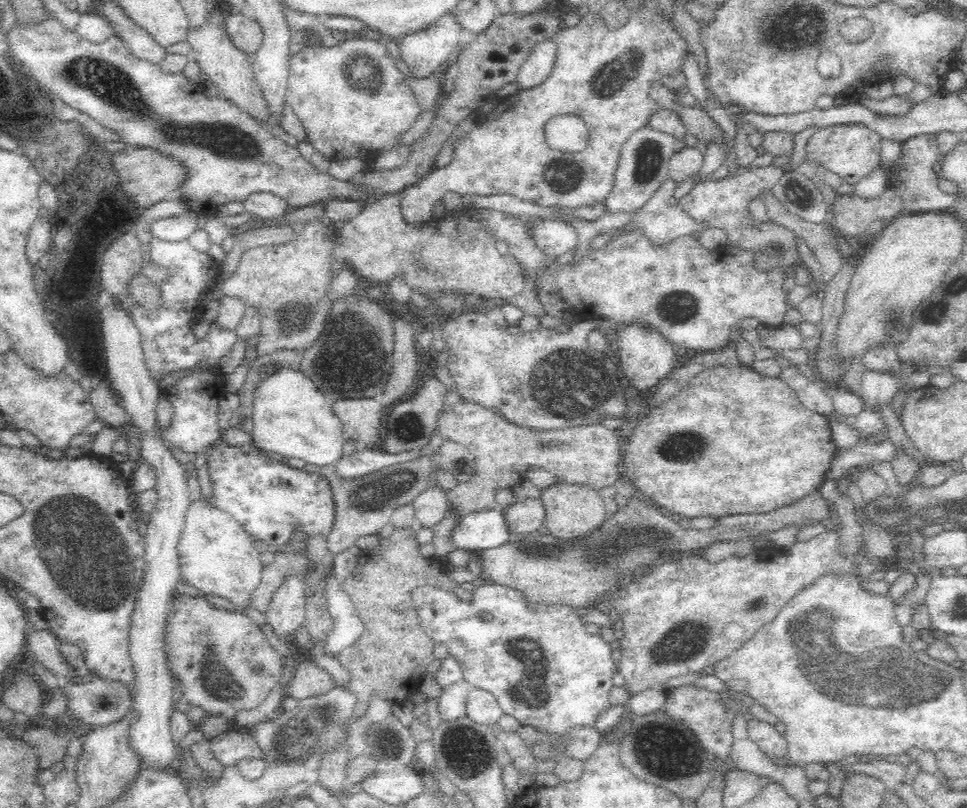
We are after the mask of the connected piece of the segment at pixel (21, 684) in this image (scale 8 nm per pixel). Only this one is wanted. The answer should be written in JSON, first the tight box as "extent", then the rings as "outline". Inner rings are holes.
{"extent":[2,666,46,720],"outline":[[[16,666],[14,672],[14,684],[10,684],[2,694],[4,704],[14,712],[22,712],[26,718],[30,716],[32,720],[38,720],[42,704],[46,702],[44,686],[36,676],[32,678],[28,672],[20,672],[20,668]]]}

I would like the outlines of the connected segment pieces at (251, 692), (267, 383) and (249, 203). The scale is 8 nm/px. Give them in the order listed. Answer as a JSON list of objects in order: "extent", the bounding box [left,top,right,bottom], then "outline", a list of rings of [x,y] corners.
[{"extent":[164,594,282,716],"outline":[[[176,594],[172,600],[164,626],[164,658],[176,682],[178,698],[192,708],[200,706],[208,716],[258,708],[282,676],[280,656],[268,644],[260,624],[244,612],[214,608],[206,598]]]},{"extent":[252,368,344,466],"outline":[[[280,368],[274,374],[260,374],[262,382],[254,386],[252,402],[252,444],[262,452],[288,456],[296,464],[334,466],[344,454],[342,420],[332,410],[332,402],[322,396],[316,384],[300,370]]]},{"extent":[244,192,292,224],"outline":[[[270,192],[252,194],[244,202],[244,206],[246,206],[246,212],[256,216],[256,222],[262,222],[262,224],[274,224],[276,220],[282,220],[292,210],[284,198]]]}]

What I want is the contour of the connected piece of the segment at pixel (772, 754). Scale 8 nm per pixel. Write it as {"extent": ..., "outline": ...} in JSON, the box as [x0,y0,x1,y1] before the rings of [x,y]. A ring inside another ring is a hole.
{"extent":[748,718,786,760],"outline":[[[750,718],[748,722],[748,738],[754,742],[770,760],[774,758],[784,758],[786,754],[786,744],[782,740],[782,734],[778,732],[776,726],[768,722],[760,722]]]}

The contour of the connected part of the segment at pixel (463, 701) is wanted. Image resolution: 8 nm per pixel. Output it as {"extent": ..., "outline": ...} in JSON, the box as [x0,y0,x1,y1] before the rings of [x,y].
{"extent":[438,680,472,722],"outline":[[[460,680],[456,684],[444,686],[438,696],[438,714],[440,722],[458,722],[468,716],[468,694],[472,684]]]}

